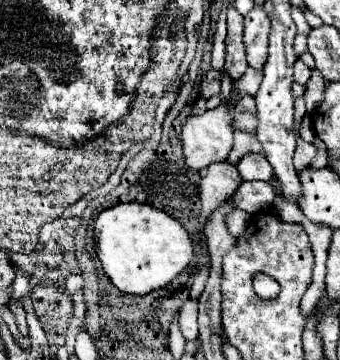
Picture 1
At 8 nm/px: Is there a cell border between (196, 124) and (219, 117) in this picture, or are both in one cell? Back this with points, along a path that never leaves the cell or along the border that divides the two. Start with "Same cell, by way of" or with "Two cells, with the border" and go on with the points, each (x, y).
Same cell, by way of (207, 122)

